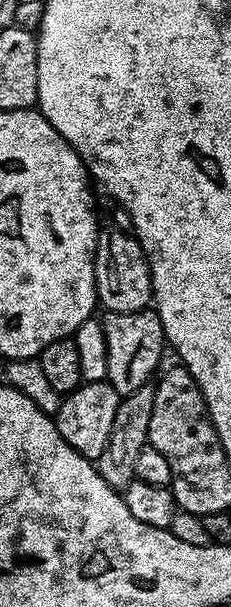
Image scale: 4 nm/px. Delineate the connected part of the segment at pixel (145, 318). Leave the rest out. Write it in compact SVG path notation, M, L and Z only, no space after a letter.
M144 309L112 311L104 316L101 322L105 329L105 345L109 345L109 369L106 382L110 383L112 389L121 397L129 393L137 393L142 387L148 386L153 376L160 370L159 362L163 359L165 340L159 314L153 309Z

